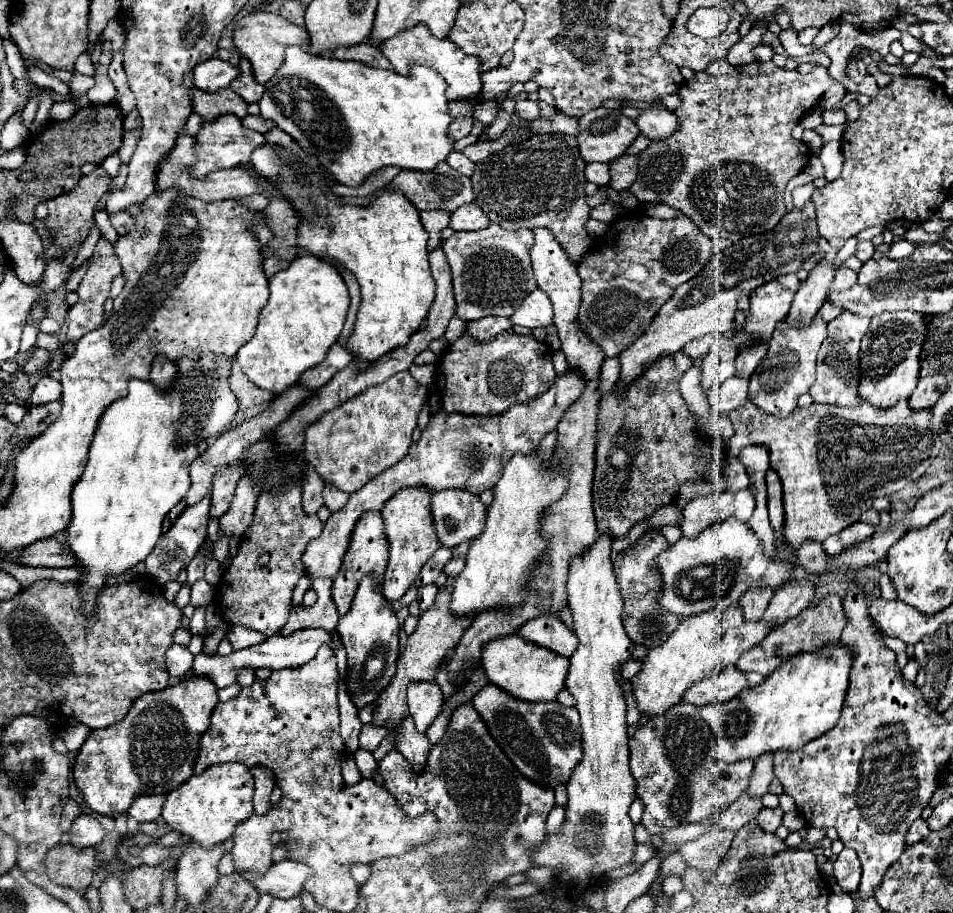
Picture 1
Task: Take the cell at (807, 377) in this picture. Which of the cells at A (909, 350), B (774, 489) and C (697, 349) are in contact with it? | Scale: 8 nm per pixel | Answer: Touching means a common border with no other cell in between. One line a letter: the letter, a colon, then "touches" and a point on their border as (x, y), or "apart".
A: apart
B: apart
C: apart

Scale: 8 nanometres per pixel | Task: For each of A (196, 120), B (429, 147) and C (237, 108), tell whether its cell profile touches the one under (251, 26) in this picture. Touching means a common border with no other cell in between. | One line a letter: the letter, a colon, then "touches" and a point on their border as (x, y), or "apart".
A: apart
B: touches (283, 59)
C: apart

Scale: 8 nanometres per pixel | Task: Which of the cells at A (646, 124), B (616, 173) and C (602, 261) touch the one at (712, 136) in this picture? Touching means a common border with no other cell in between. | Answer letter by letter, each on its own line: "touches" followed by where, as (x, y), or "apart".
A: touches (672, 133)
B: touches (637, 172)
C: touches (696, 224)

